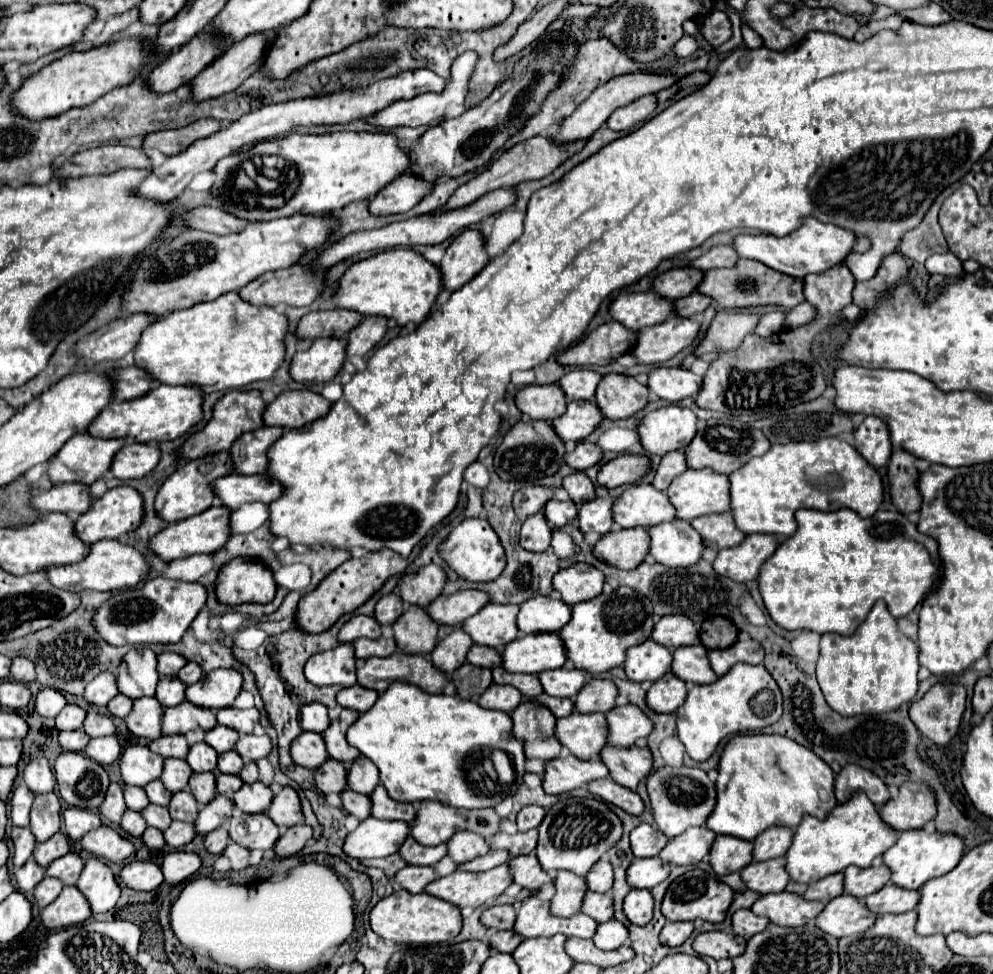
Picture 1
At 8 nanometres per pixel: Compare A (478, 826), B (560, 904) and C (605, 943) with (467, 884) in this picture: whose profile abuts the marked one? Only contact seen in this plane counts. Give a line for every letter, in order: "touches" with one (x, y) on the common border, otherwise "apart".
A: apart
B: apart
C: apart

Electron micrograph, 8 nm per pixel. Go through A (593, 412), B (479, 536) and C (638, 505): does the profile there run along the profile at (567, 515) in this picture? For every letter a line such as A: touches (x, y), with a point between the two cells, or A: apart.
A: apart
B: apart
C: apart

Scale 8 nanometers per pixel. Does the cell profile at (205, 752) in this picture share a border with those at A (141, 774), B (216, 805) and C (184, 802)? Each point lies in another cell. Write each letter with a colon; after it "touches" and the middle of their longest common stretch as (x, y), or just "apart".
A: apart
B: apart
C: apart

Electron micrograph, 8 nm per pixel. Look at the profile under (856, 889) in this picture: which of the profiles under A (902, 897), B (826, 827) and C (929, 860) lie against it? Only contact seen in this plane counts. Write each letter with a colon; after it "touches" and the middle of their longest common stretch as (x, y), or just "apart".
A: touches (876, 891)
B: touches (858, 866)
C: touches (888, 869)

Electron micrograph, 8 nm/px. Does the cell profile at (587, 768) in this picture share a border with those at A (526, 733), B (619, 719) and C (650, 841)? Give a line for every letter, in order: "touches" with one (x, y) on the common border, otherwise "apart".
A: touches (552, 758)
B: apart
C: apart

